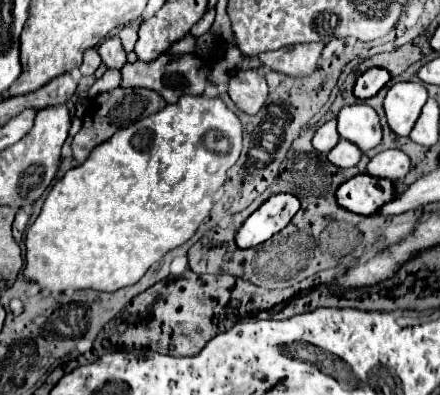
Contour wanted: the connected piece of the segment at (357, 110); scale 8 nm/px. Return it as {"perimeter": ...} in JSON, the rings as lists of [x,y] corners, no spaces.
{"perimeter":[[[365,103],[343,107],[337,115],[339,135],[355,143],[361,151],[371,151],[383,141],[383,127],[377,111]]]}

